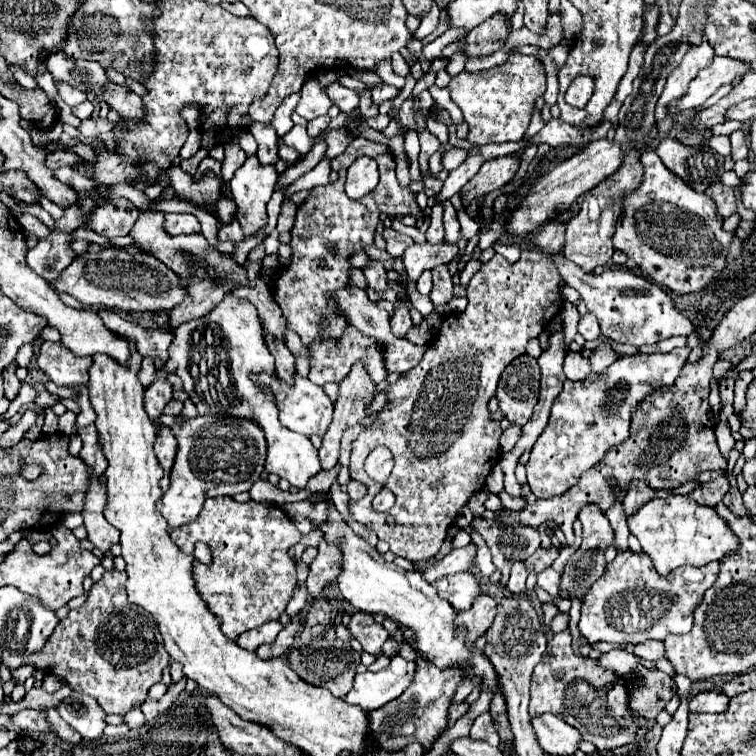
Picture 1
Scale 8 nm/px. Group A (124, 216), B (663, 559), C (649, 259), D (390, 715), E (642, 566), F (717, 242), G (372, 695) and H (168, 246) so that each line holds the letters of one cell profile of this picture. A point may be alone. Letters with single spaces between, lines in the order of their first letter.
A
B
C F
D
E
G
H

